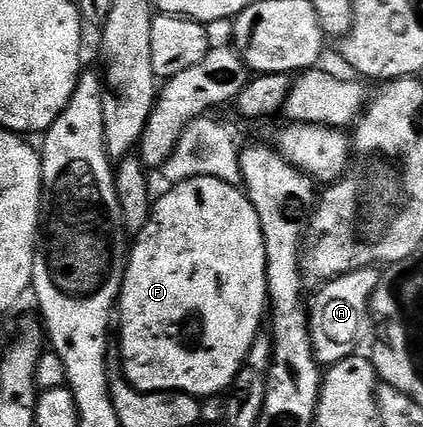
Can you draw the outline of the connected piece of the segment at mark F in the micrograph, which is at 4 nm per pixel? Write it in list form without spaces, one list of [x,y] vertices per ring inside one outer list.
[[[203,176],[202,178],[192,178],[186,182],[179,182],[168,187],[170,190],[165,195],[158,197],[153,203],[153,215],[149,217],[149,222],[143,228],[143,232],[136,235],[135,241],[132,243],[127,265],[125,267],[125,282],[121,286],[121,297],[119,299],[119,326],[121,322],[121,366],[123,376],[137,390],[142,390],[150,394],[151,392],[159,392],[160,390],[178,390],[184,394],[193,394],[196,398],[206,399],[210,396],[220,395],[222,392],[228,391],[230,387],[237,381],[237,375],[241,373],[246,365],[249,357],[249,349],[253,347],[253,341],[262,333],[261,317],[266,317],[267,303],[269,302],[269,277],[267,276],[267,248],[265,247],[265,237],[263,236],[263,228],[259,220],[259,212],[255,212],[255,208],[251,204],[248,194],[240,185],[232,182],[224,182],[223,180],[215,180],[211,176]]]

